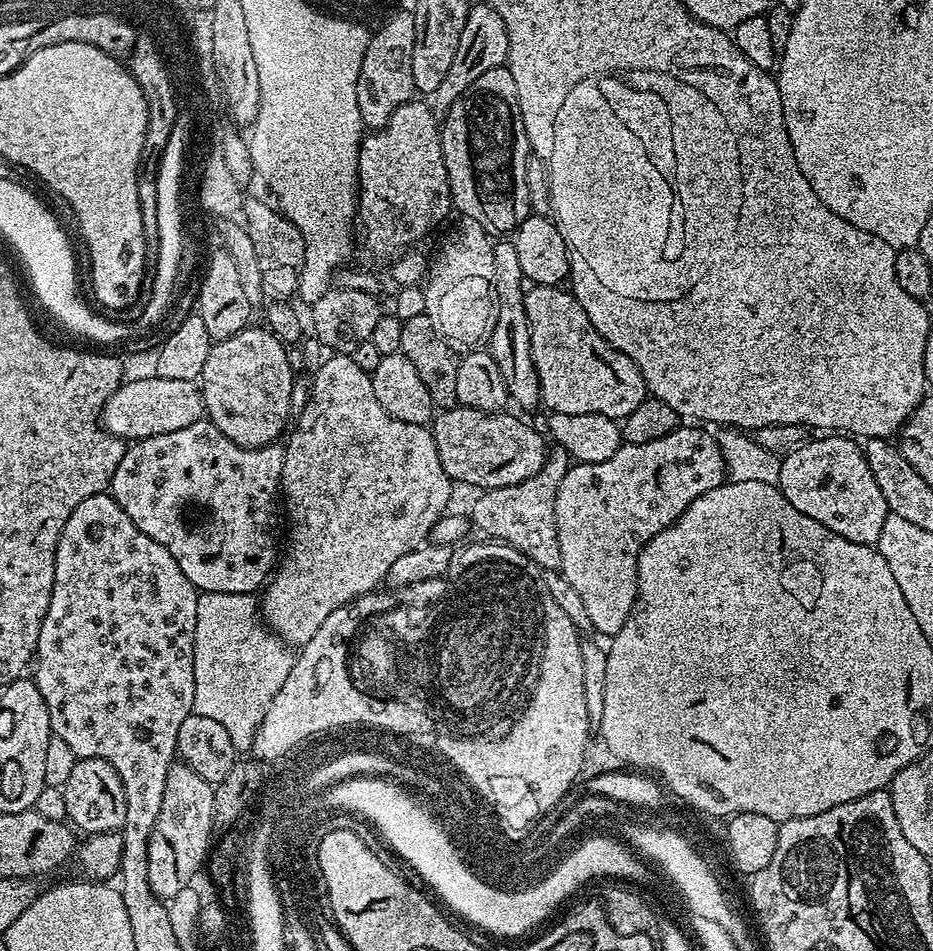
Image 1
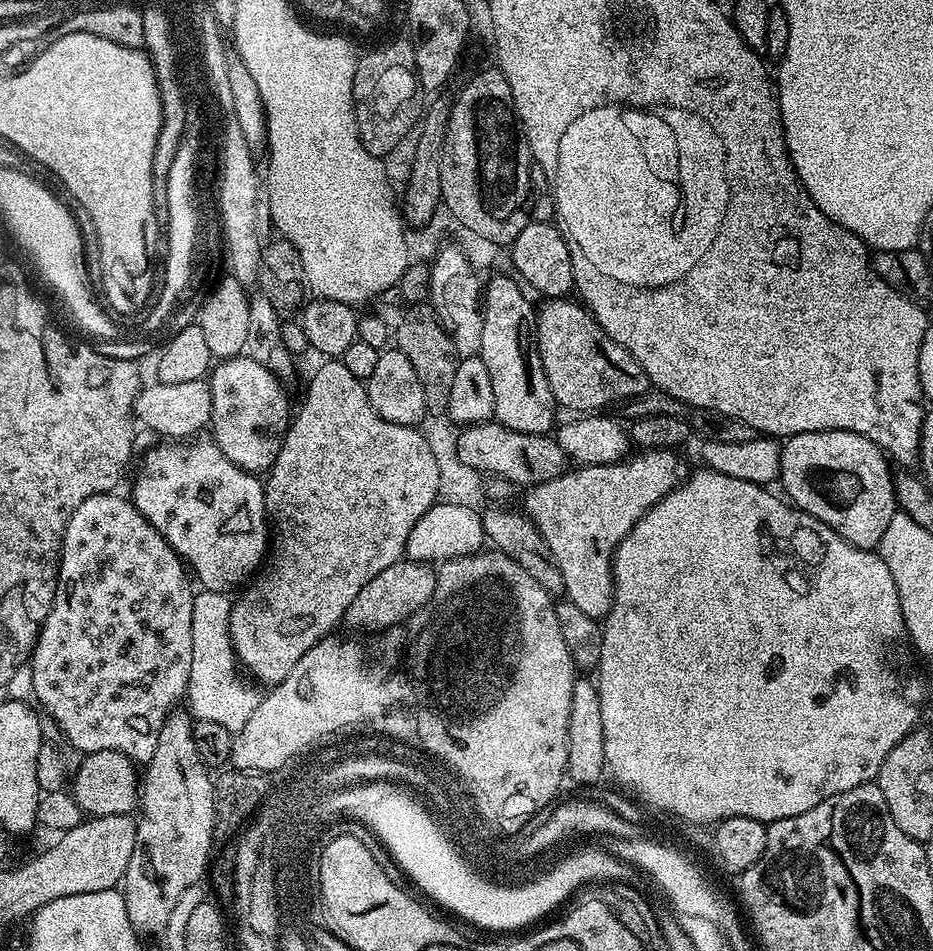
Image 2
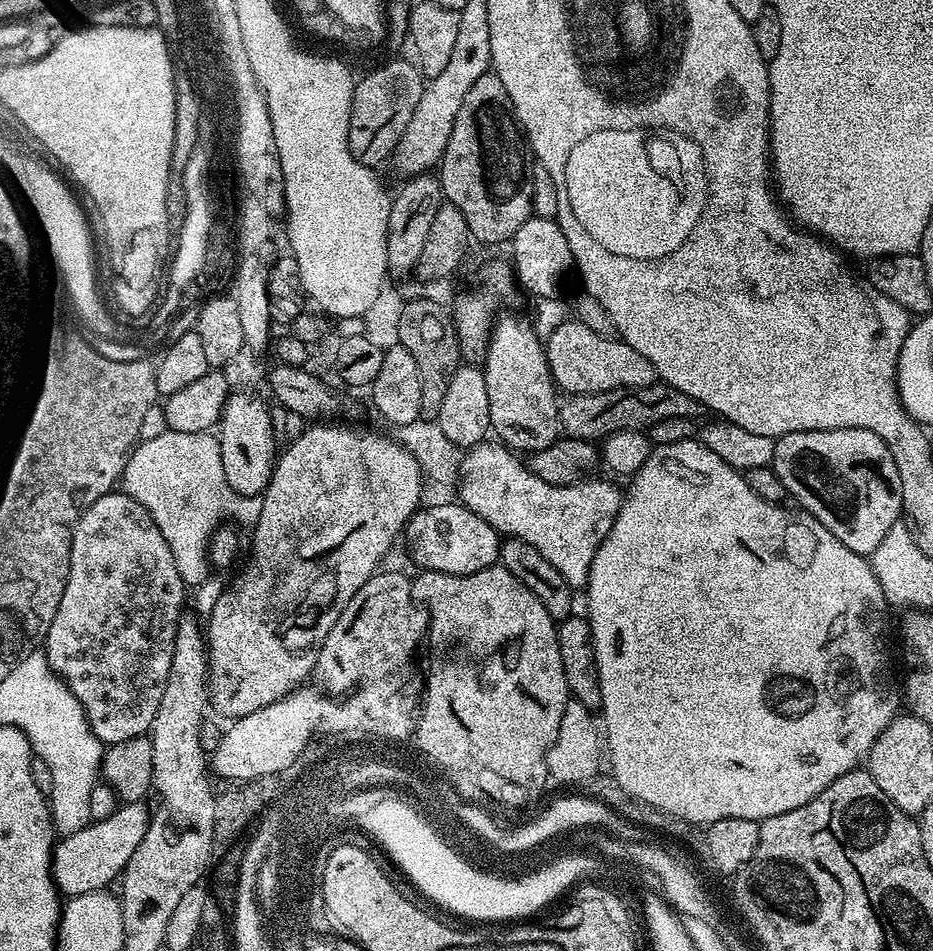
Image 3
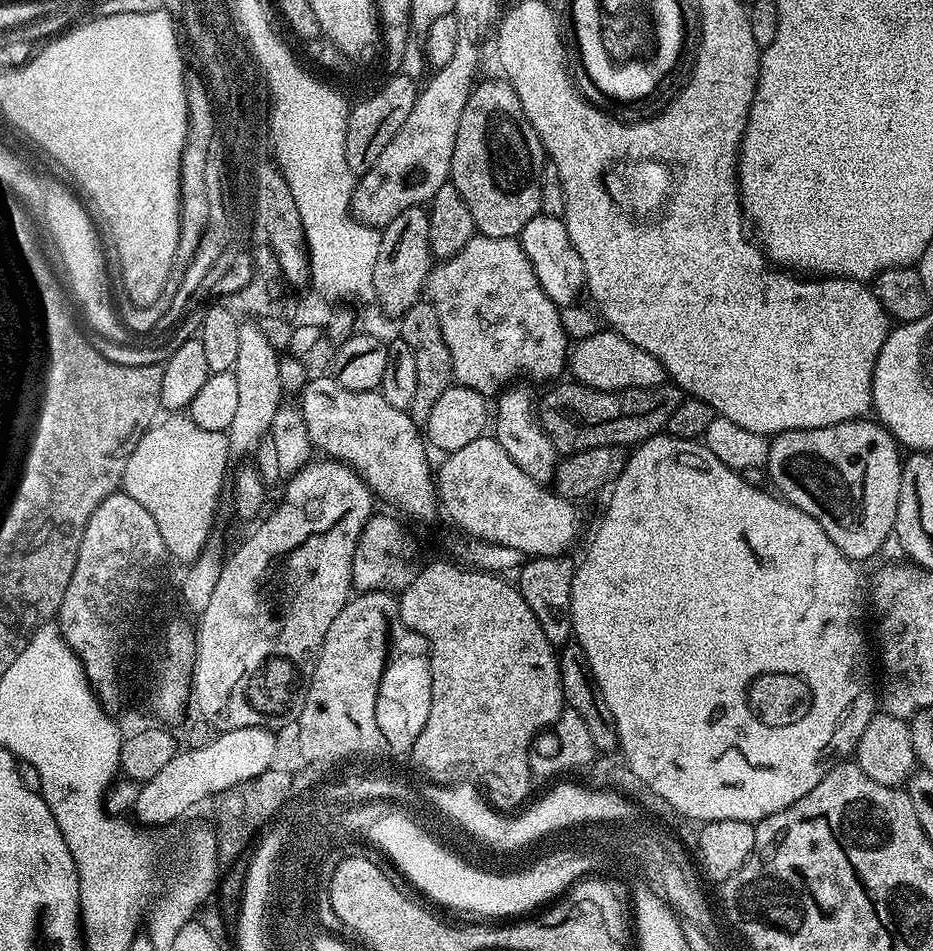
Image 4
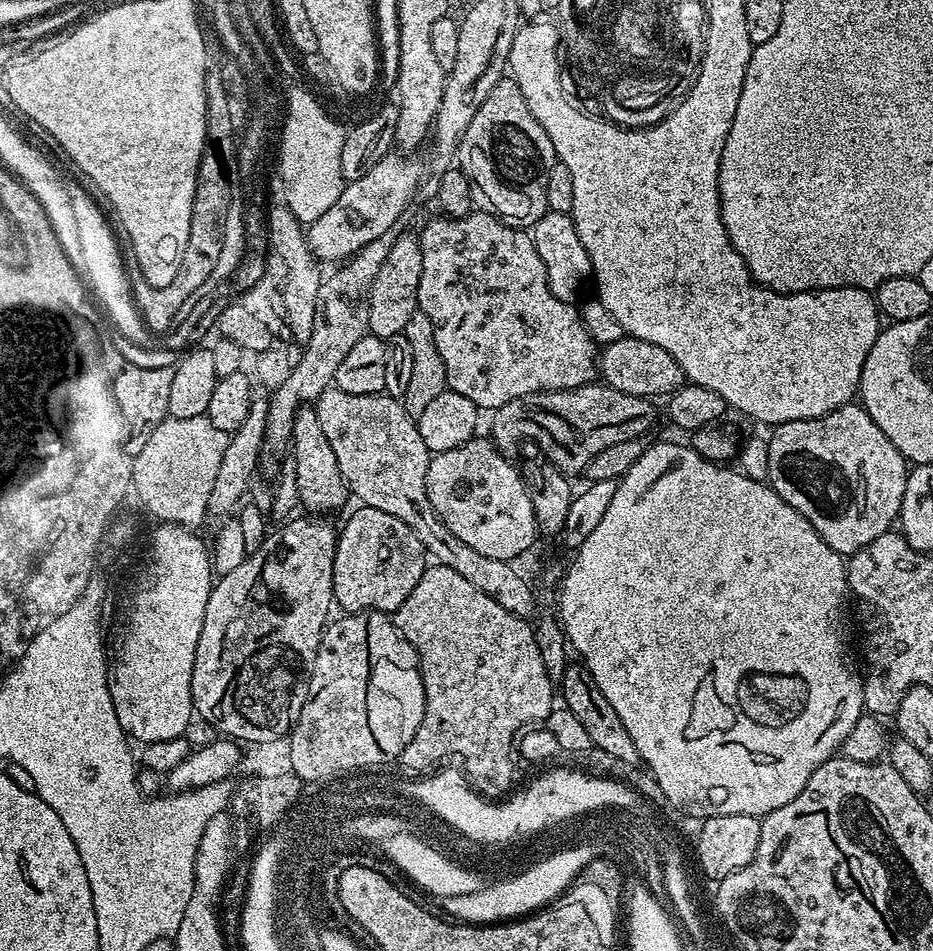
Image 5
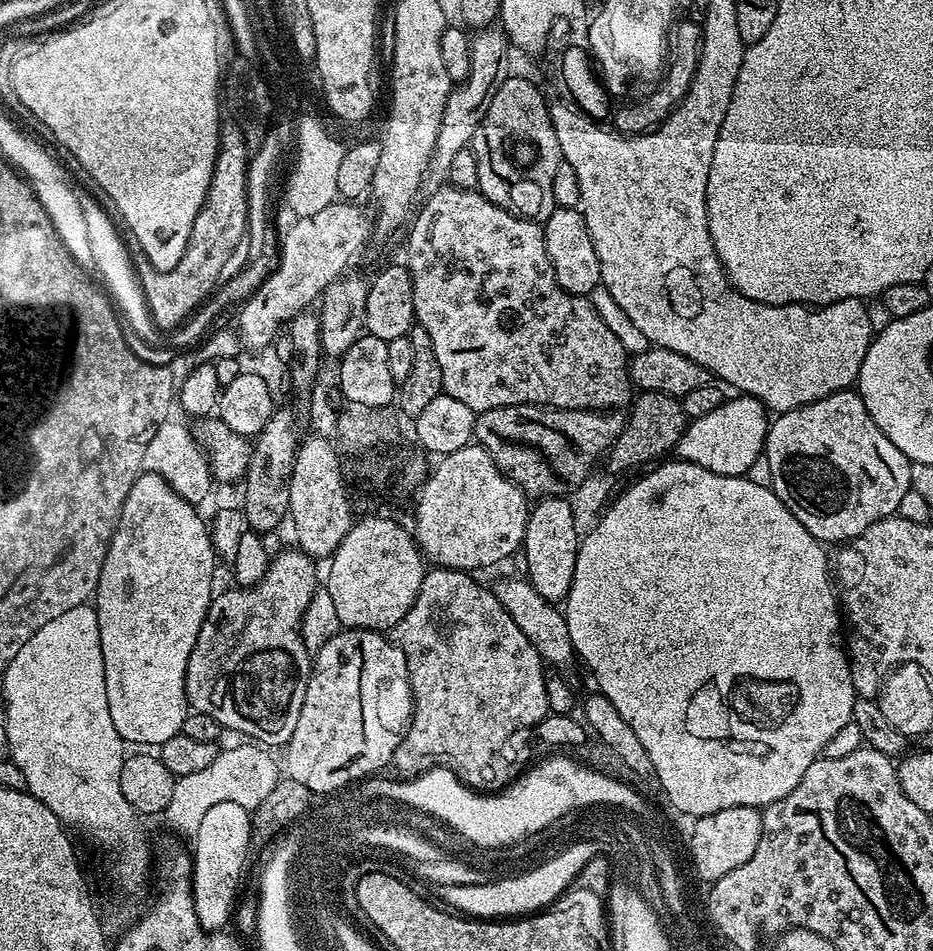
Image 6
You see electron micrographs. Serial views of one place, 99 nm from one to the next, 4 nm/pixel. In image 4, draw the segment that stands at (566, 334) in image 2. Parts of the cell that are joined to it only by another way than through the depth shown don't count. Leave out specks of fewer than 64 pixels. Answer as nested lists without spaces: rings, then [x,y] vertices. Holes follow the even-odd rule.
[[[615,330],[595,332],[590,338],[582,338],[571,345],[570,376],[577,384],[607,392],[627,388],[656,388],[666,380],[662,362],[658,362],[654,354],[634,346]]]

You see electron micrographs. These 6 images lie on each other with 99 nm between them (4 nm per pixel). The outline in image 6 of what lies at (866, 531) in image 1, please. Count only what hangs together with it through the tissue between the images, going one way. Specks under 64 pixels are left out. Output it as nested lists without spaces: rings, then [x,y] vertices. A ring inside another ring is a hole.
[[[859,391],[835,392],[818,402],[799,404],[794,410],[779,413],[769,423],[763,456],[770,462],[772,492],[821,542],[845,540],[851,542],[871,524],[901,511],[900,503],[910,496],[910,461],[907,456],[882,434],[870,418]]]

